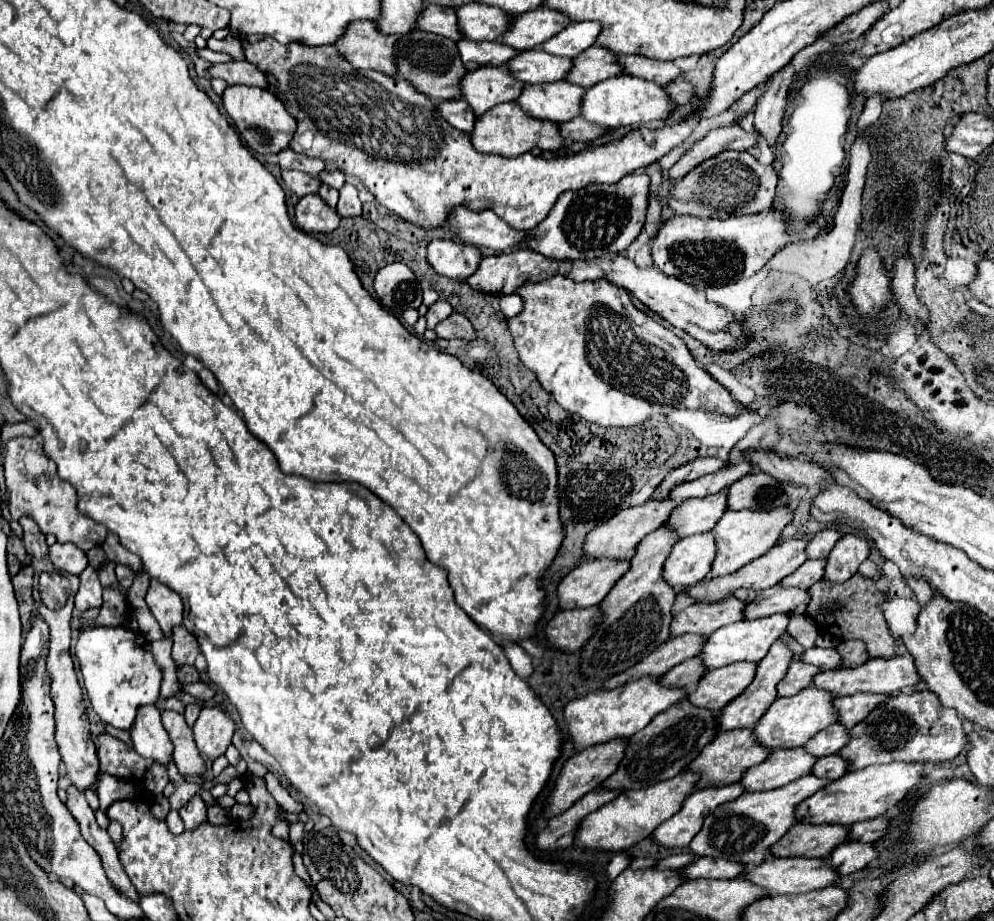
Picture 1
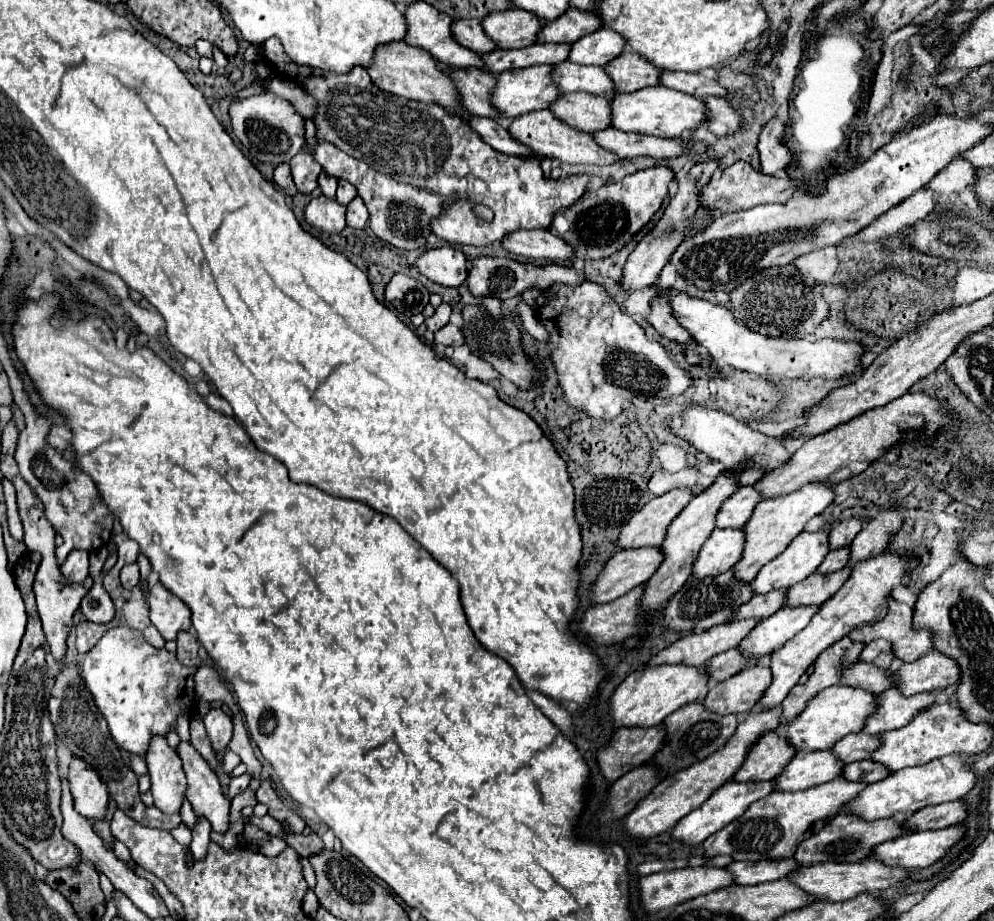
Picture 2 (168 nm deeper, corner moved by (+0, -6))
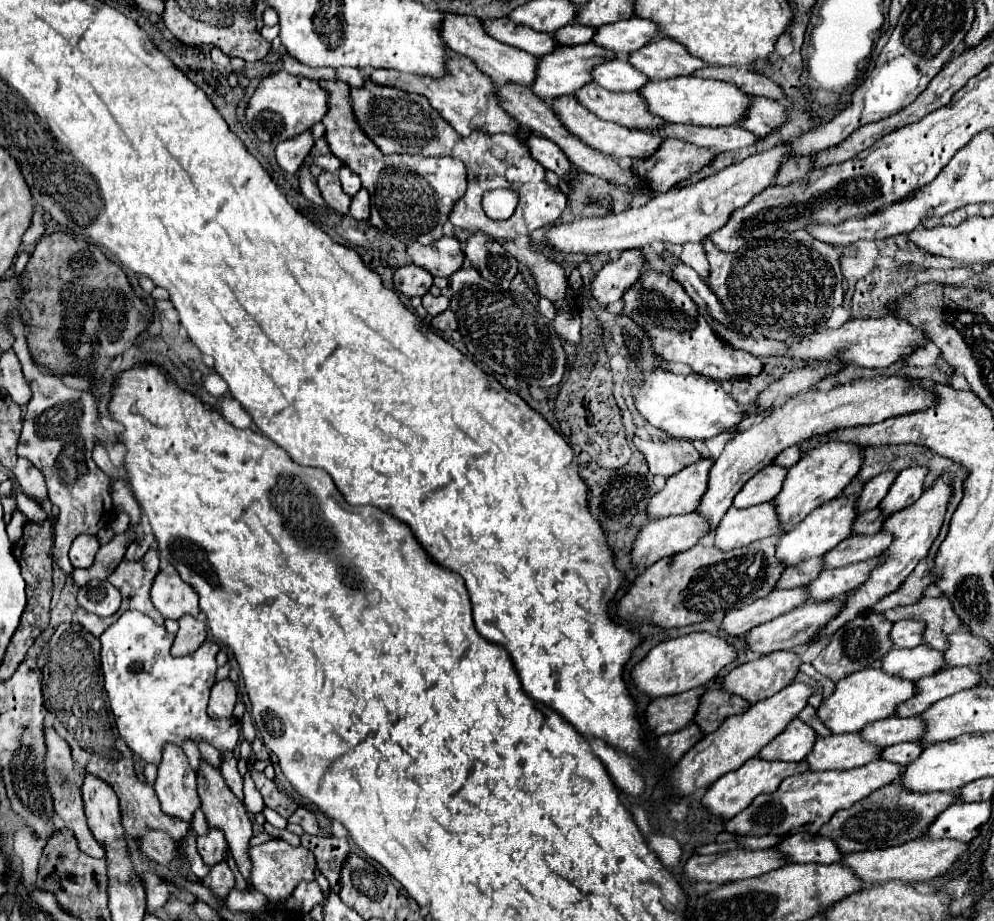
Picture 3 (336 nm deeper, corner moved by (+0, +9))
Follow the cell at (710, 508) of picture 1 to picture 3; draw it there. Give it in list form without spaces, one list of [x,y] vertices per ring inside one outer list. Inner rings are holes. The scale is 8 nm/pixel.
[[[768,465],[768,467],[764,467],[734,497],[734,507],[746,509],[750,505],[772,501],[780,493],[782,483],[786,479],[786,473],[788,473],[788,469],[780,467],[780,465]]]

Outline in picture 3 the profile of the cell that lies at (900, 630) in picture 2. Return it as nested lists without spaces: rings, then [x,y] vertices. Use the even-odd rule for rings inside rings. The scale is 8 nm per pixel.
[[[922,597],[918,603],[908,605],[908,607],[894,607],[884,611],[884,617],[890,621],[900,621],[900,619],[916,619],[926,623],[926,643],[932,649],[942,651],[946,647],[946,637],[958,629],[962,629],[962,621],[958,621],[958,615],[954,613],[954,607],[950,601],[944,599],[934,599],[934,597]]]

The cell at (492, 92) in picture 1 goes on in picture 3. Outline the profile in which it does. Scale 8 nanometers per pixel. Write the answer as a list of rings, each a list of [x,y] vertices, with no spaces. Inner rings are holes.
[[[584,43],[584,45],[574,45],[574,47],[560,47],[550,55],[538,57],[538,71],[536,79],[532,81],[530,89],[534,95],[538,95],[544,101],[552,101],[554,97],[562,95],[574,95],[574,91],[580,89],[580,85],[588,85],[592,81],[592,69],[594,65],[600,65],[602,61],[612,61],[616,59],[618,53],[606,53],[606,49],[594,45],[594,43]]]

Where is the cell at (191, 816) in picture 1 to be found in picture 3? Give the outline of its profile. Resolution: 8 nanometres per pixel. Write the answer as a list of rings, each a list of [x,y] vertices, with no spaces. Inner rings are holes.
[[[210,827],[208,835],[198,837],[198,853],[202,855],[204,863],[208,863],[208,867],[214,867],[218,861],[226,861],[230,851],[224,833],[220,829]]]

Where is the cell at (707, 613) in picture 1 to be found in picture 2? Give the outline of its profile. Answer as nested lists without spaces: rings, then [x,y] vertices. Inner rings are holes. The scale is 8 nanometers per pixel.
[[[774,590],[768,594],[754,594],[748,602],[740,604],[734,612],[734,616],[730,618],[730,622],[736,620],[744,620],[744,618],[756,618],[756,620],[764,620],[766,616],[772,616],[774,612],[778,612],[782,608],[782,600],[784,600],[784,592],[786,590]]]

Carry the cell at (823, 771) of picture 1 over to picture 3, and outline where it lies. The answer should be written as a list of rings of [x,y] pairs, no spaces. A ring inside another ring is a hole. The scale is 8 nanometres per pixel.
[[[898,743],[898,745],[882,749],[882,759],[894,761],[894,763],[900,763],[900,765],[908,765],[910,761],[918,759],[920,753],[922,753],[920,743]]]

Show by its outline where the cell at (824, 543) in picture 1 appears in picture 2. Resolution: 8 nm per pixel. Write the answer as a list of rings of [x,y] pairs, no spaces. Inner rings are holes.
[[[850,518],[840,522],[828,536],[830,540],[830,550],[838,550],[838,548],[848,548],[854,540],[854,536],[862,530],[862,518]]]

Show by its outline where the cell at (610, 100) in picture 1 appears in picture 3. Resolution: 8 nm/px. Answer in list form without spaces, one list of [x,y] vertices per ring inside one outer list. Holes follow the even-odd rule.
[[[676,77],[664,81],[650,81],[640,95],[646,99],[650,113],[666,119],[668,123],[682,123],[682,125],[704,125],[704,127],[728,127],[738,123],[746,117],[752,97],[744,93],[732,83],[714,81],[714,79],[700,79],[700,77]]]

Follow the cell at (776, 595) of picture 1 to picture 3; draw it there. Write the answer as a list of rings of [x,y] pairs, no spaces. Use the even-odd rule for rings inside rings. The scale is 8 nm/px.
[[[878,531],[872,537],[854,537],[852,535],[824,555],[826,569],[844,567],[850,563],[878,557],[882,551],[886,551],[886,547],[890,547],[892,541],[894,541],[894,537],[886,531]]]

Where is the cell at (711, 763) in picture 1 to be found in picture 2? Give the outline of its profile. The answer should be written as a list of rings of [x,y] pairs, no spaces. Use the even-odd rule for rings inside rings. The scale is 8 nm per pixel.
[[[768,732],[750,746],[740,770],[732,776],[732,780],[734,782],[774,780],[774,776],[778,776],[784,770],[784,766],[790,762],[794,754],[796,750],[786,742],[786,738],[778,736],[776,732]]]

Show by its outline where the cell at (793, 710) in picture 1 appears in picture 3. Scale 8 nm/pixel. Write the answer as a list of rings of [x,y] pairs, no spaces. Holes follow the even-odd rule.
[[[866,667],[836,683],[834,695],[818,709],[818,717],[832,733],[860,733],[864,725],[896,715],[898,707],[918,693],[916,683],[884,673],[882,669]]]

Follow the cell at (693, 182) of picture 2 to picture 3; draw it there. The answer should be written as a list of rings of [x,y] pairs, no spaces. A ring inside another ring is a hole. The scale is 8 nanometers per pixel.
[[[624,251],[616,261],[608,261],[594,277],[590,295],[600,305],[610,305],[622,297],[622,293],[634,285],[644,271],[644,259],[640,251]]]

